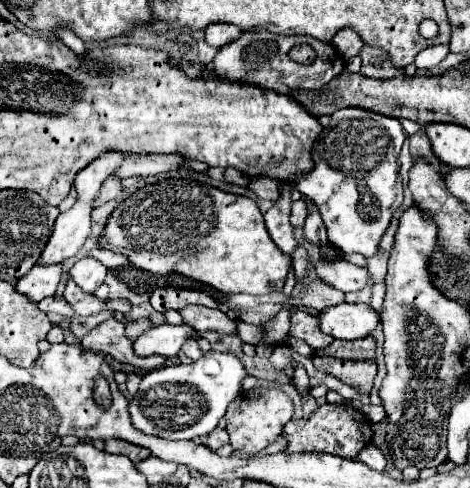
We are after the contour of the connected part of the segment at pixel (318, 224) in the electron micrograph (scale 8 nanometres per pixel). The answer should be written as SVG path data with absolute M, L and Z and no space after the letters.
M310 199L306 201L306 205L308 205L308 217L304 223L304 237L316 245L324 245L328 239L326 239L326 227L322 225L322 217L318 213L318 207Z

